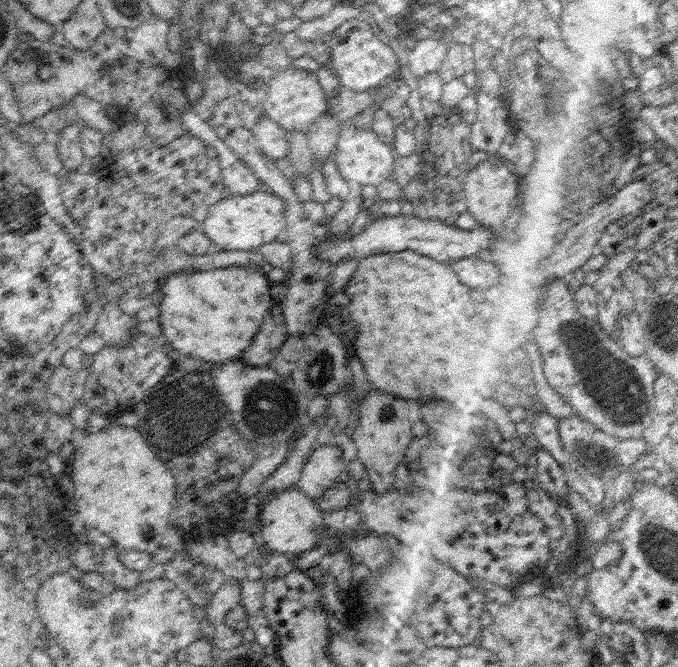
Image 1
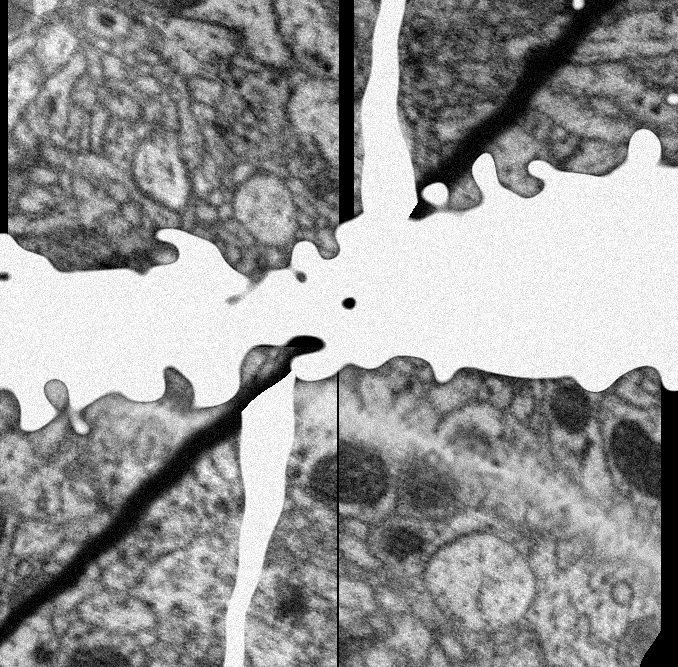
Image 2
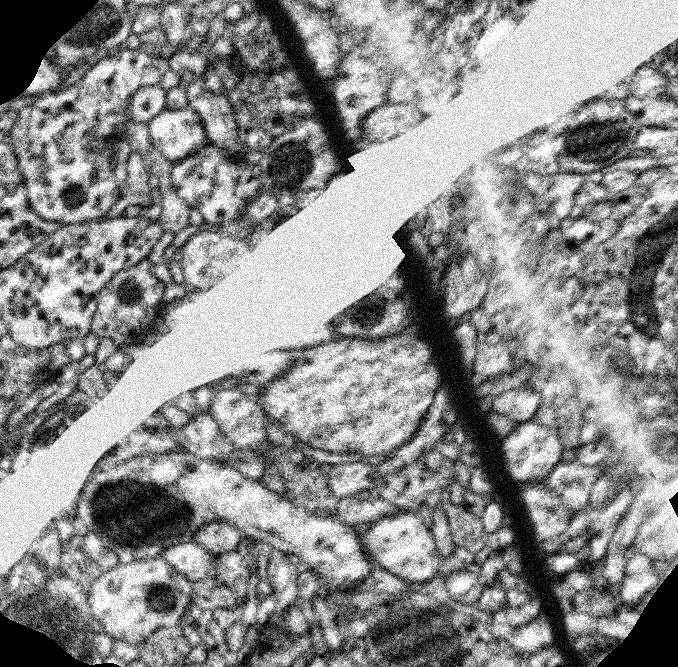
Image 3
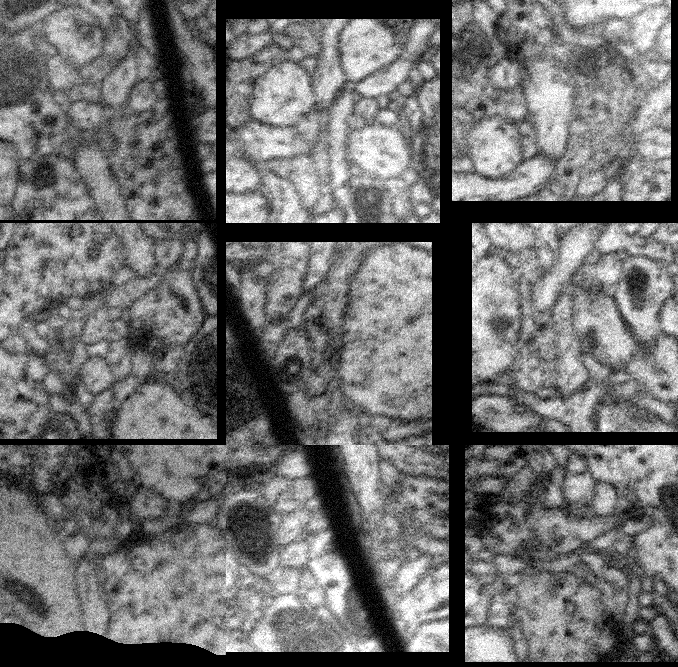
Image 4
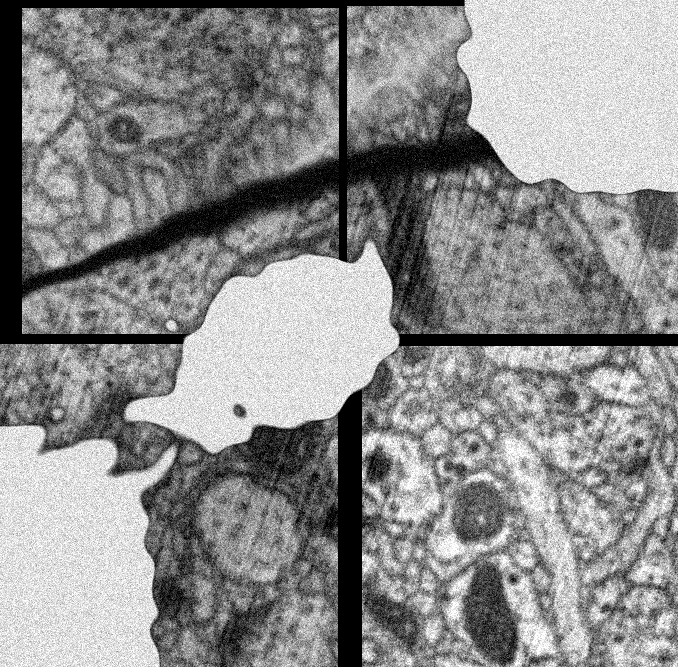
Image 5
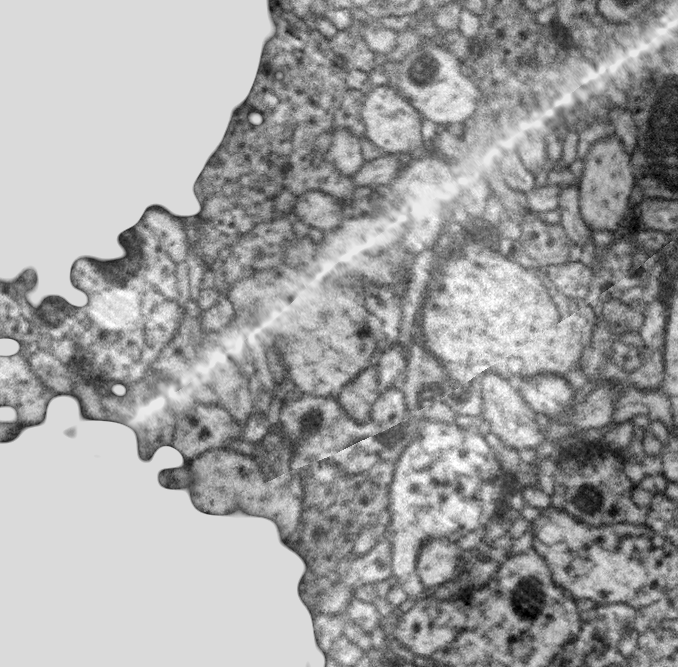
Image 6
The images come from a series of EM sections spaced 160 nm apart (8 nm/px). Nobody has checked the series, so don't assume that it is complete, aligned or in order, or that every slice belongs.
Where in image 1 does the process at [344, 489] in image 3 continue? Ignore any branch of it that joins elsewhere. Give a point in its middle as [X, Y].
[473, 272]

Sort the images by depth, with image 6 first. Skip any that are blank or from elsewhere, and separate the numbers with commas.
6, 3, 1, 4, 5, 2

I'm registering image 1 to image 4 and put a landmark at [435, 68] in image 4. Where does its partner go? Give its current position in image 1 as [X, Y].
[434, 83]

